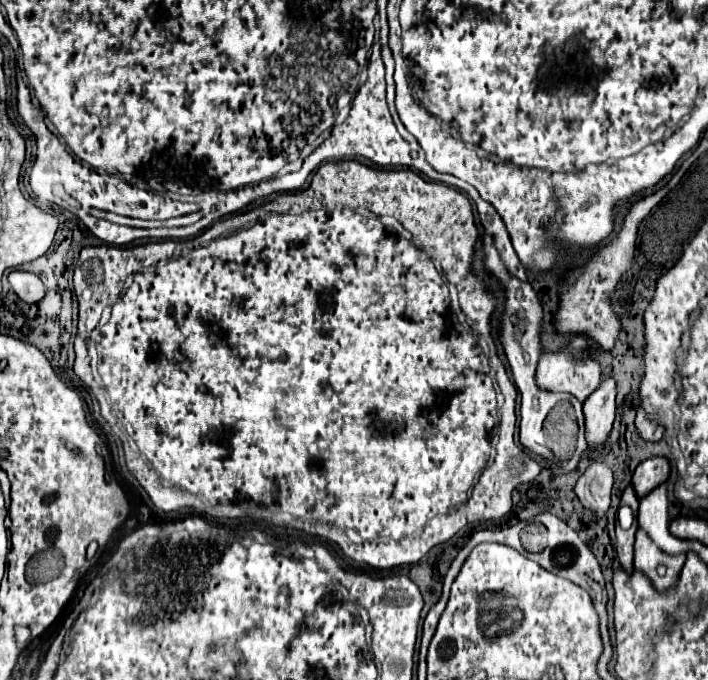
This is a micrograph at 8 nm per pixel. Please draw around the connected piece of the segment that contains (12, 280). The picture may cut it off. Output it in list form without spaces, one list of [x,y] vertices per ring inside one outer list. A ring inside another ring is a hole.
[[[12,271],[8,275],[8,283],[12,291],[18,295],[18,299],[28,305],[38,303],[46,295],[42,281],[34,273],[28,273],[28,271]]]

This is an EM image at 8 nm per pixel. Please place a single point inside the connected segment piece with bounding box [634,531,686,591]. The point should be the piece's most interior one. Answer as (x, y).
(663, 569)

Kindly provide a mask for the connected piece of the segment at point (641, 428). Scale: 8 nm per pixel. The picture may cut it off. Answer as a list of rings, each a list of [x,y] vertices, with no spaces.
[[[638,409],[638,415],[636,415],[636,429],[644,441],[660,441],[664,435],[664,427],[660,425],[656,427],[656,423],[652,423],[642,409]]]

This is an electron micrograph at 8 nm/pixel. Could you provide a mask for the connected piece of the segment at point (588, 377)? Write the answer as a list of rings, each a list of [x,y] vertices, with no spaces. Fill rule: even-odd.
[[[578,335],[578,337],[574,337],[568,343],[566,351],[544,353],[540,357],[538,369],[536,369],[536,383],[538,383],[538,387],[546,389],[546,391],[552,391],[552,393],[570,393],[580,403],[584,403],[588,399],[588,395],[592,391],[596,391],[596,387],[600,385],[600,365],[588,357],[588,349],[590,349],[588,339]],[[580,359],[584,359],[584,361],[580,361]]]

